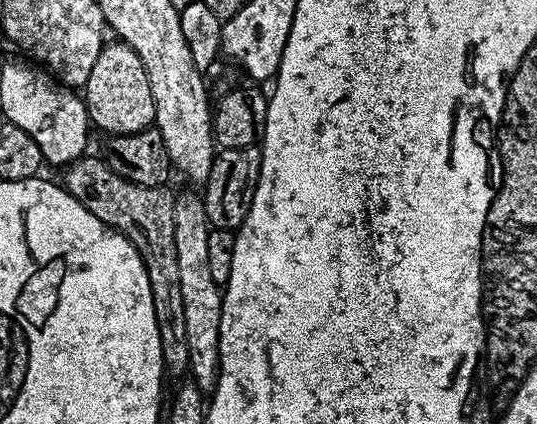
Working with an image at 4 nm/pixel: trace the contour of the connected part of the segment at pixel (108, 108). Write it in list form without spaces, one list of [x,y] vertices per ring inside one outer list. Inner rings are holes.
[[[120,42],[106,43],[102,47],[91,69],[91,78],[87,78],[85,83],[83,99],[90,125],[94,129],[102,128],[109,136],[141,132],[144,128],[154,127],[157,119],[151,86],[147,82],[147,70],[143,70],[139,54]]]

